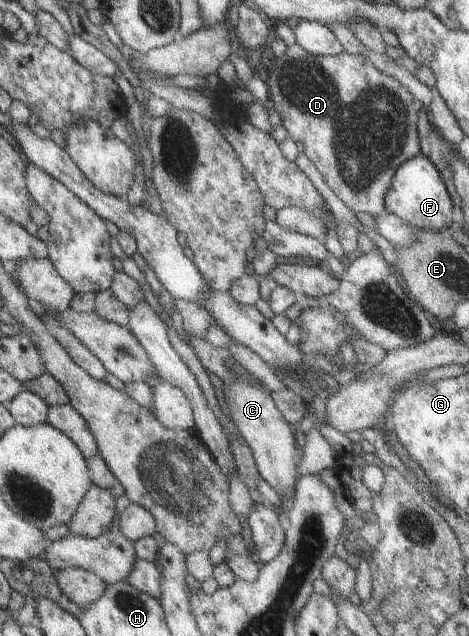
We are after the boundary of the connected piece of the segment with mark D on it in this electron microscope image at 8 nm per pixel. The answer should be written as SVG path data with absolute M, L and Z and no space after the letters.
M297 45L290 46L277 58L274 70L263 75L269 88L269 100L280 115L281 125L293 141L303 144L302 152L316 166L334 194L354 214L380 215L385 210L384 198L396 170L421 154L417 119L423 104L398 79L378 71L368 57L345 51L323 56L310 54Z

